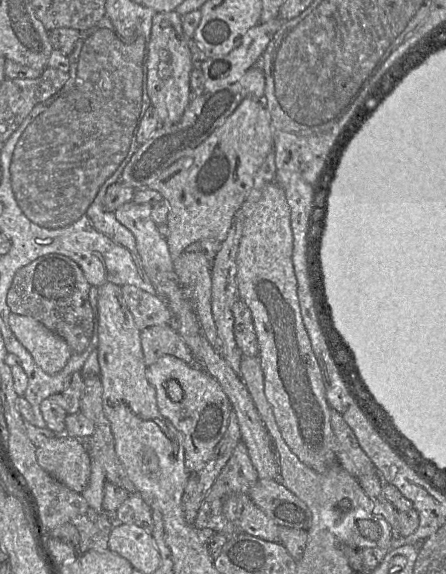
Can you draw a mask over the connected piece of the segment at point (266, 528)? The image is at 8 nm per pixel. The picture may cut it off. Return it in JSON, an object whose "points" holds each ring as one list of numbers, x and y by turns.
{"points":[[230,494,223,504,223,512,240,532,265,541,279,542,279,526,251,501,248,494]]}

